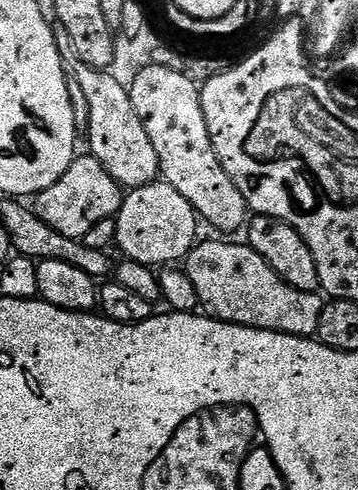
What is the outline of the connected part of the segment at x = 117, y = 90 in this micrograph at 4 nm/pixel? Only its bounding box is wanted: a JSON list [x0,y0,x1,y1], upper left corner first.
[71,63,161,190]

